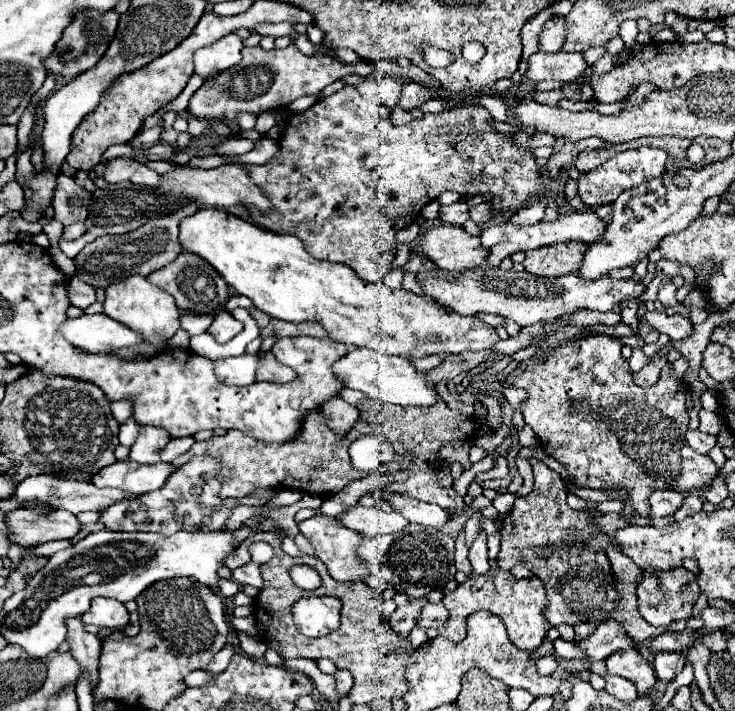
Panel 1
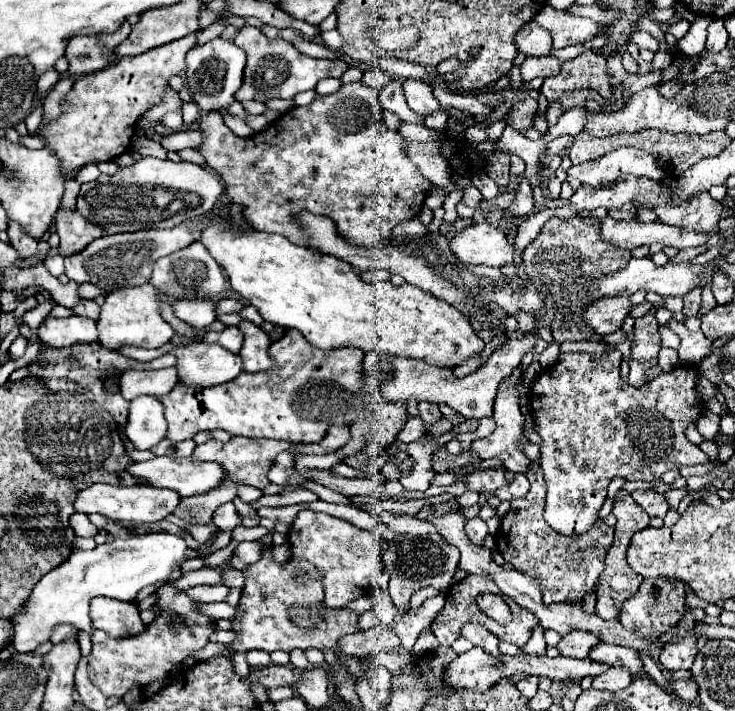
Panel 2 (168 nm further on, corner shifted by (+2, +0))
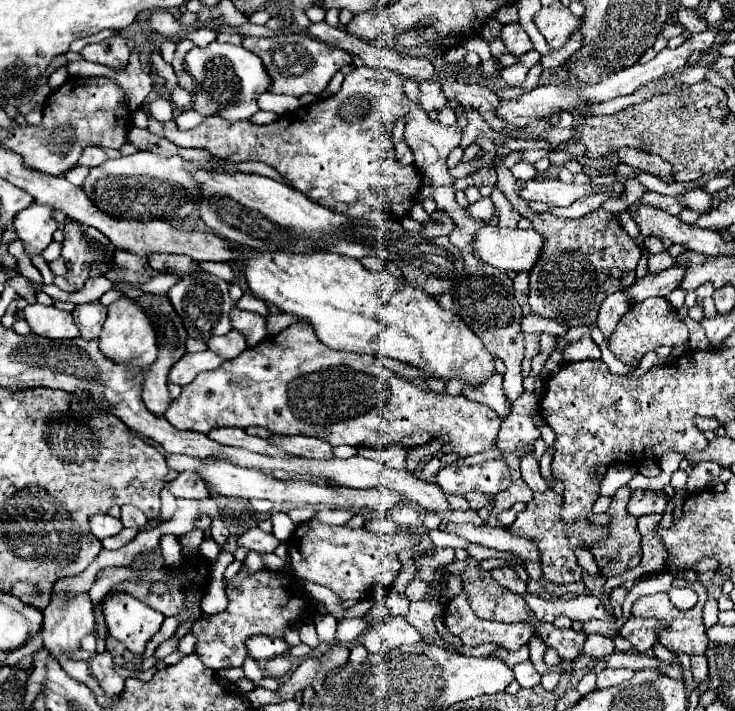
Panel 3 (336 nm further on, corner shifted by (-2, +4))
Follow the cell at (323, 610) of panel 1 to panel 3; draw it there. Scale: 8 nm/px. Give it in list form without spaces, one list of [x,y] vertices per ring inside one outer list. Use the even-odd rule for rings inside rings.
[[[308,519],[296,527],[288,539],[288,555],[292,573],[312,583],[332,589],[340,599],[364,599],[385,596],[390,583],[400,571],[398,551],[416,545],[416,533],[398,531],[394,535],[378,535],[366,527],[350,529],[342,525],[326,525]]]

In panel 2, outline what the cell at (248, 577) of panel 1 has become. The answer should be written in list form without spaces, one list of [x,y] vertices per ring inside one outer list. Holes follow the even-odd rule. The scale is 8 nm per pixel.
[[[240,541],[232,555],[232,567],[244,571],[246,565],[256,563],[262,557],[262,547],[268,547],[268,543],[262,541]]]

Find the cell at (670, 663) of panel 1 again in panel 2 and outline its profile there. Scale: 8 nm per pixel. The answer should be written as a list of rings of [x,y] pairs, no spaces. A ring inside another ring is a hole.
[[[686,607],[686,615],[678,623],[678,627],[682,627],[682,631],[678,631],[678,639],[672,639],[672,643],[666,643],[666,647],[662,647],[662,653],[660,653],[660,663],[668,671],[690,669],[692,667],[694,657],[698,653],[694,625],[696,625],[694,615]]]

